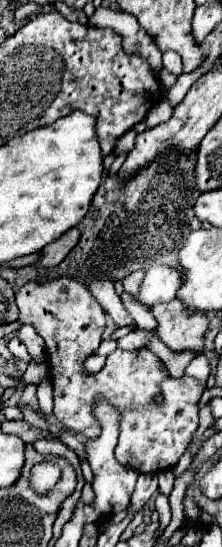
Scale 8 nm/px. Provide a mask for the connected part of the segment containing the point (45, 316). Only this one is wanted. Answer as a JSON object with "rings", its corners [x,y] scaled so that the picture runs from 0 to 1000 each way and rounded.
{"rings":[[[243,510],[243,517],[117,517],[72,536],[72,558],[90,565],[90,590],[144,590],[171,612],[225,631],[216,638],[216,660],[225,660],[225,689],[243,704],[243,759],[261,770],[342,792],[369,792],[387,803],[432,803],[450,795],[450,773],[414,759],[414,733],[432,726],[468,726],[532,751],[550,751],[550,773],[541,773],[541,803],[523,814],[523,839],[550,850],[586,850],[631,865],[721,865],[802,846],[838,817],[856,814],[883,784],[892,784],[892,733],[910,718],[928,715],[928,700],[820,686],[802,693],[766,689],[730,660],[667,642],[658,634],[604,638],[604,642],[541,642],[523,638],[486,656],[459,678],[441,682],[387,682],[378,660],[423,649],[459,625],[468,594],[477,594],[473,572],[450,554],[414,543],[387,521],[351,517],[342,510]]]}

